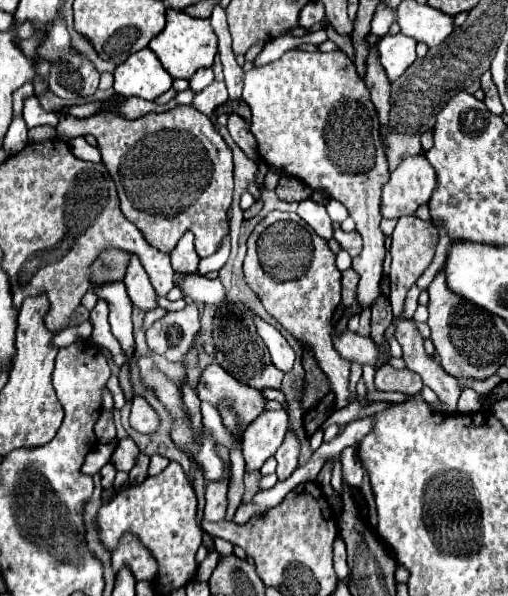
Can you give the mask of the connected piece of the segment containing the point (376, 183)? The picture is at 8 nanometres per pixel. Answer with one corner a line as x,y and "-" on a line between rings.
291,49
281,59
253,67
245,73
243,99
251,109
251,133
257,137
259,157
283,175
293,175
305,181
311,189
327,189
333,199
345,205
349,217
357,223
357,231
363,237
363,251
353,259
353,269
359,273
357,301
363,309
381,295
379,281
383,271
385,235
379,229
381,221
381,189
389,181
387,155
379,135
377,111
369,99
367,85
357,77
353,61
341,51
331,53
307,53

